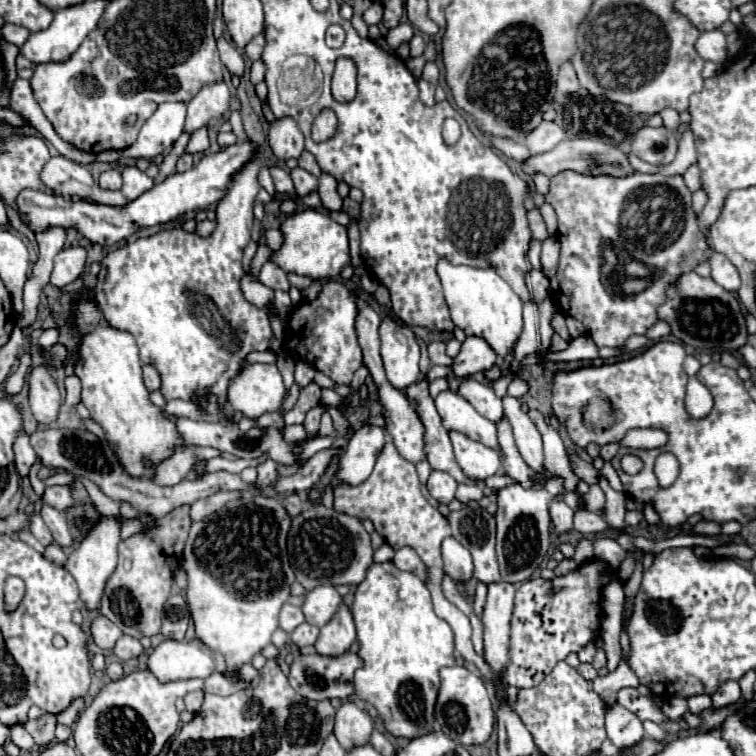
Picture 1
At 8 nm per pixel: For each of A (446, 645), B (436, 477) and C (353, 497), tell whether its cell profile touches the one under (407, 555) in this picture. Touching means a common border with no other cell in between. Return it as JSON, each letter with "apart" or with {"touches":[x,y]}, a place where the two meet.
{"A":{"touches":[406,571]},"B":"apart","C":{"touches":[418,556]}}

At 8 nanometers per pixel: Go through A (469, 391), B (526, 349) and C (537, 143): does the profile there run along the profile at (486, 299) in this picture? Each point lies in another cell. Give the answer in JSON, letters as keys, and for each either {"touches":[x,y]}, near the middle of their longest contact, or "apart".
{"A":"apart","B":{"touches":[522,328]},"C":"apart"}

